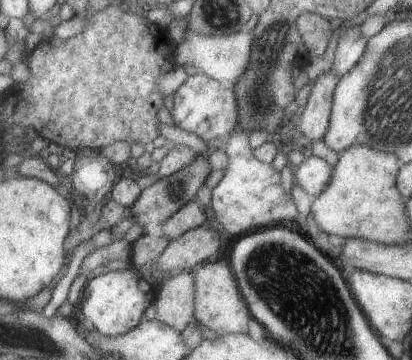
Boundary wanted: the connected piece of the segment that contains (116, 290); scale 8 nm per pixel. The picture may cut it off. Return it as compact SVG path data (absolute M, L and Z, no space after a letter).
M135 268L124 271L110 271L93 278L88 285L87 299L83 302L83 312L88 325L103 335L120 336L128 334L140 326L148 310L148 294L140 288L142 276Z

